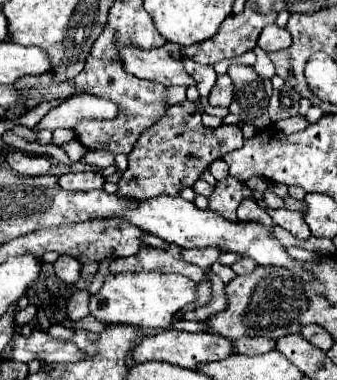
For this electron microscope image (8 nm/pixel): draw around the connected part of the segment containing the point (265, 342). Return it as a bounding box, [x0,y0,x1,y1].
[235,336,275,354]

